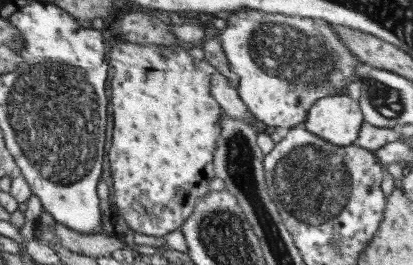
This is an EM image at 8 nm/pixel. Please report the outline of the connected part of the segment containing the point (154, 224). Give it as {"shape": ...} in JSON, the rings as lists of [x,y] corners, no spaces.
{"shape":[[[119,40],[109,52],[107,64],[112,68],[110,104],[113,128],[108,162],[114,212],[124,218],[130,230],[146,236],[164,237],[179,228],[190,216],[200,196],[208,194],[210,180],[216,178],[212,154],[220,134],[221,108],[210,95],[210,75],[196,68],[194,60],[180,45],[132,44]]]}

